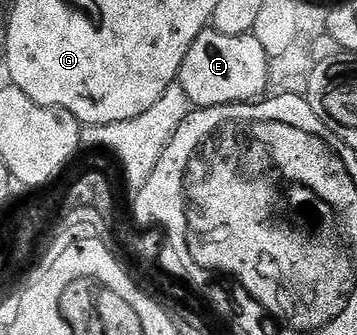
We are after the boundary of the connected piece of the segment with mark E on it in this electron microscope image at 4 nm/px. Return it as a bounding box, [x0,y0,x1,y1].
[177,30,272,108]

